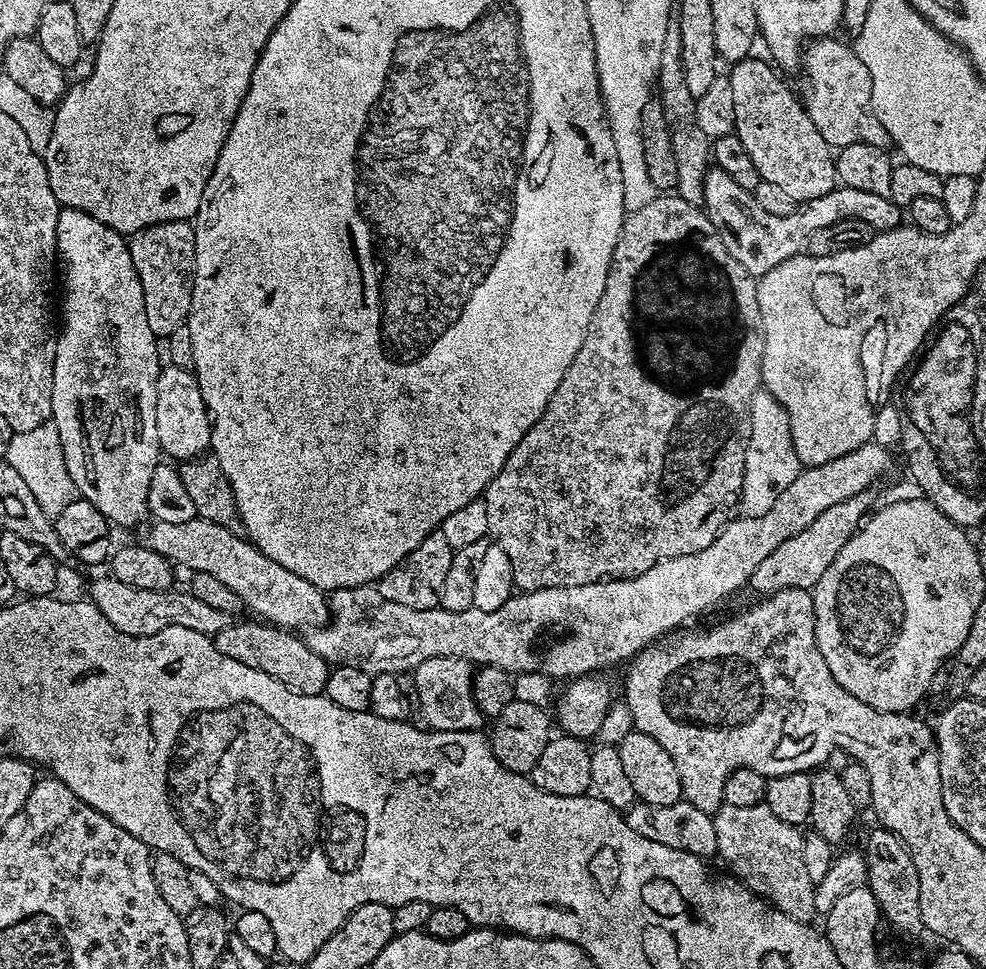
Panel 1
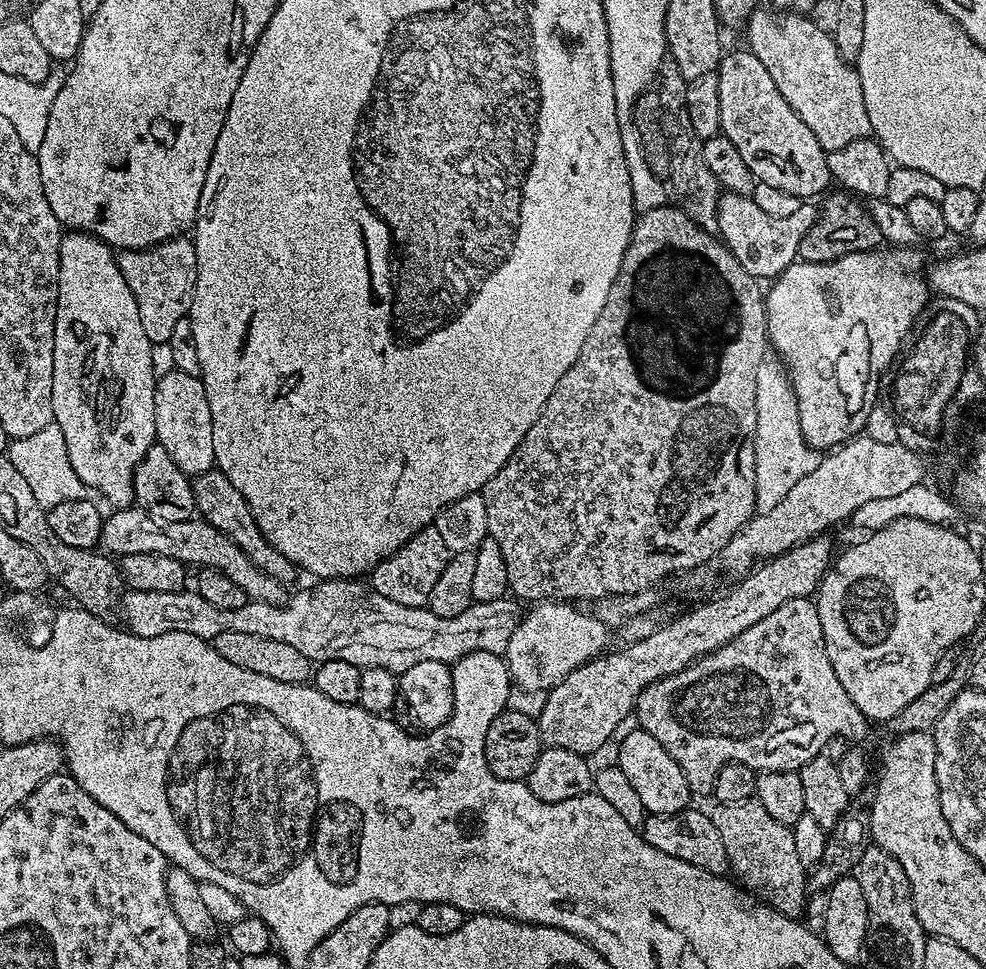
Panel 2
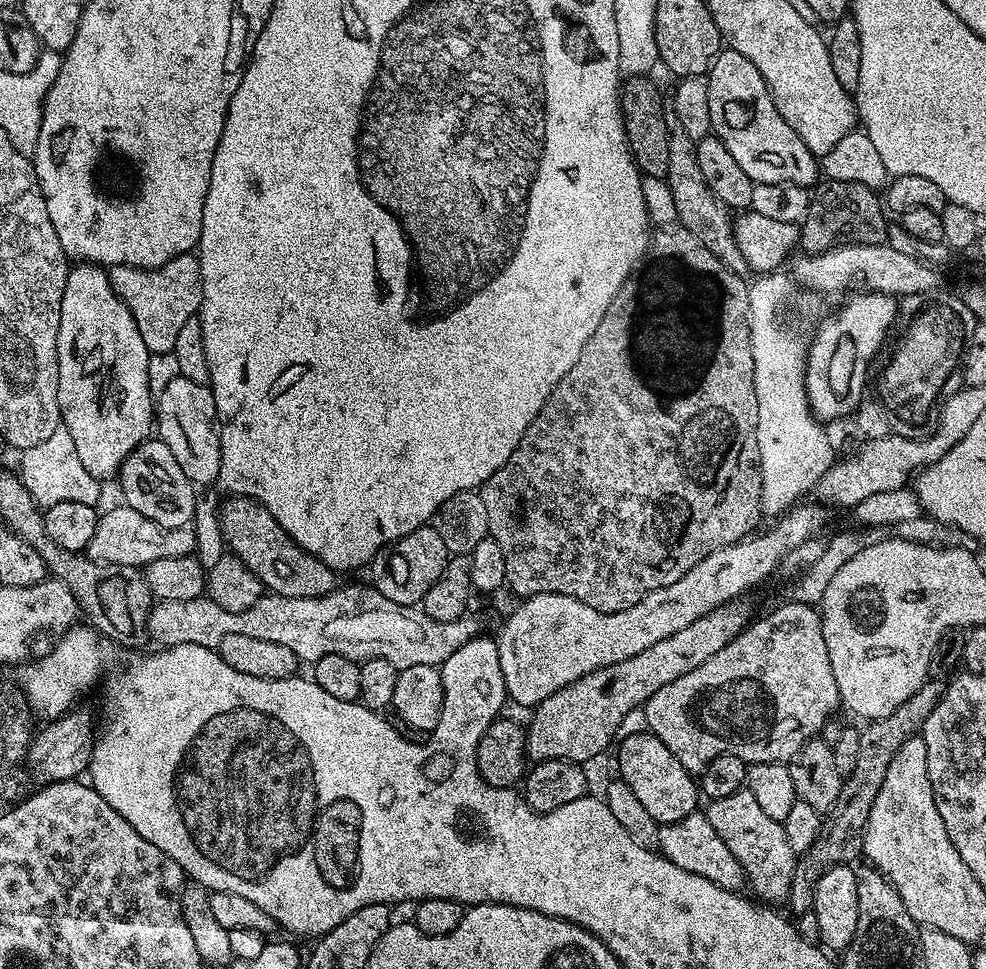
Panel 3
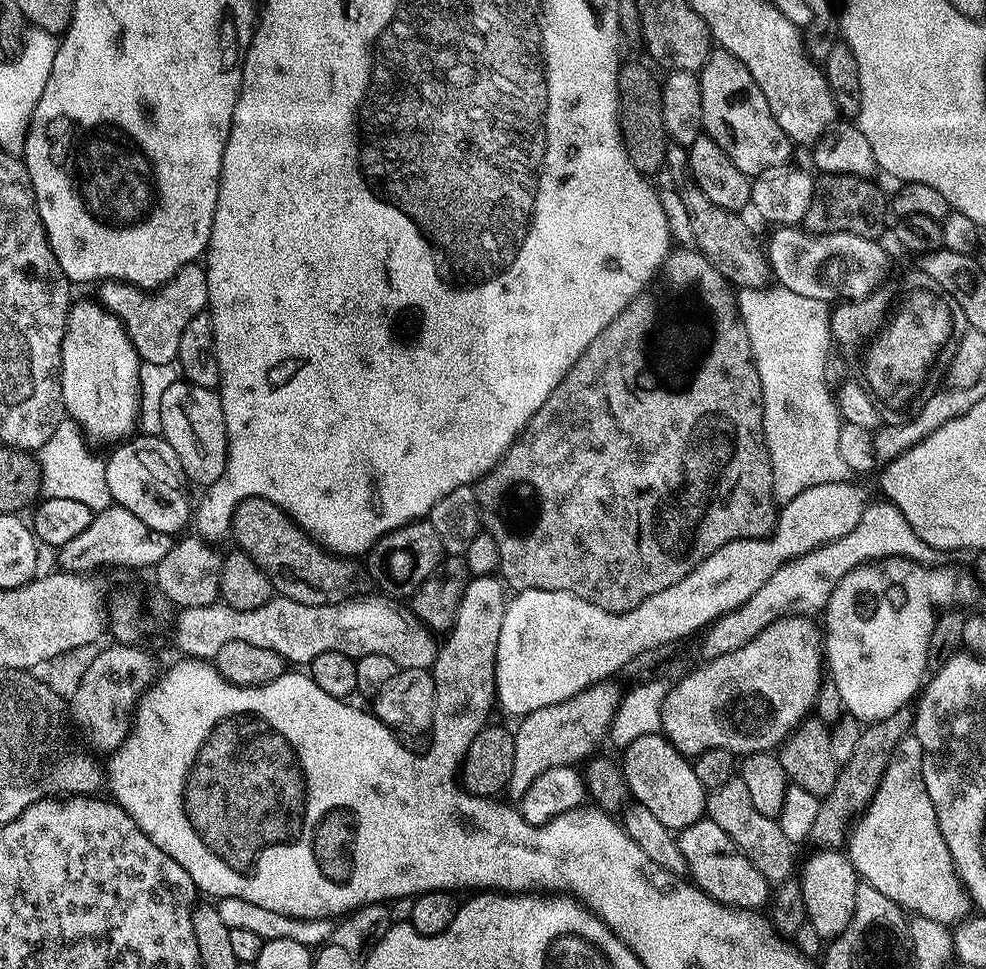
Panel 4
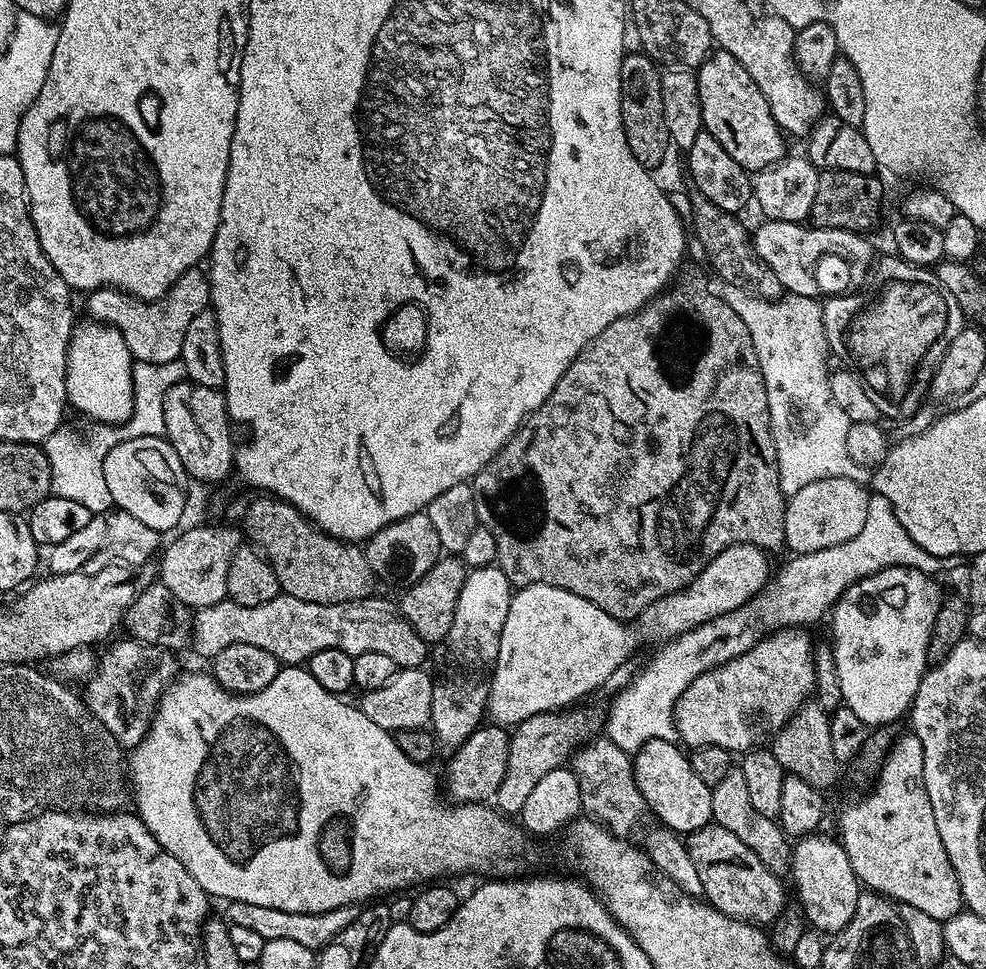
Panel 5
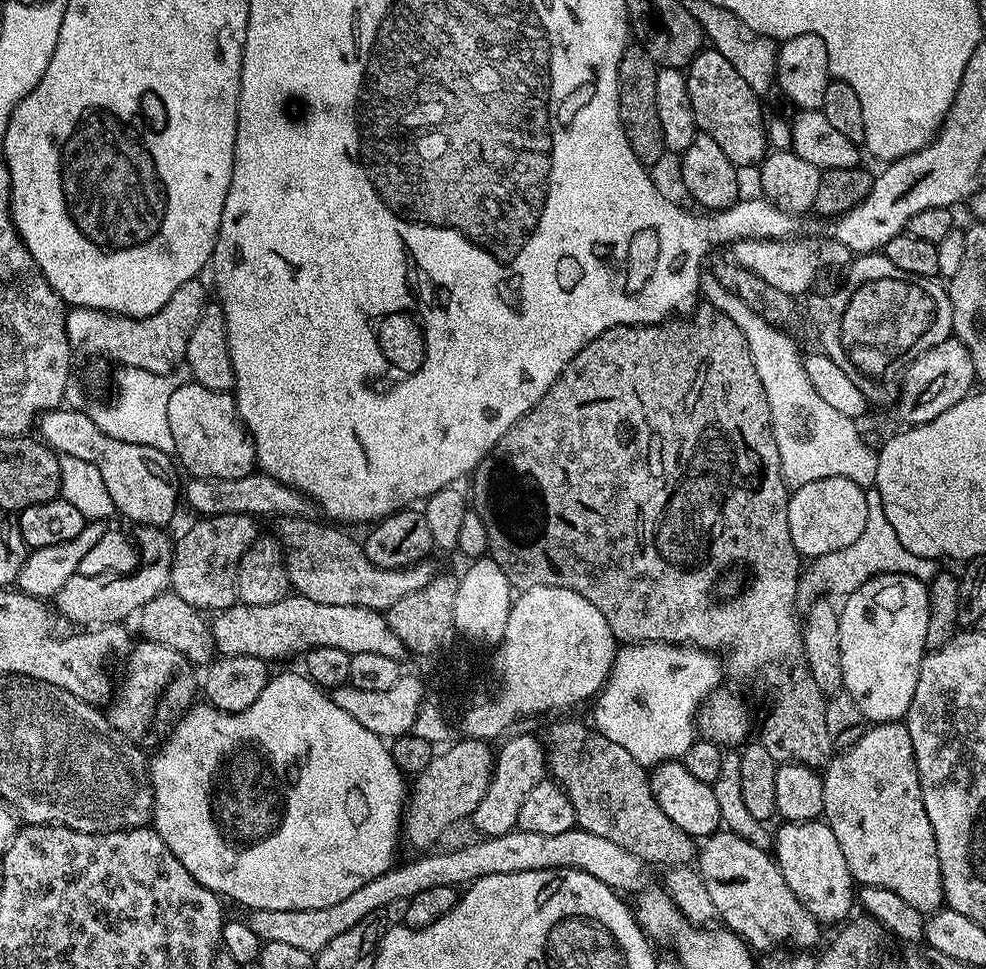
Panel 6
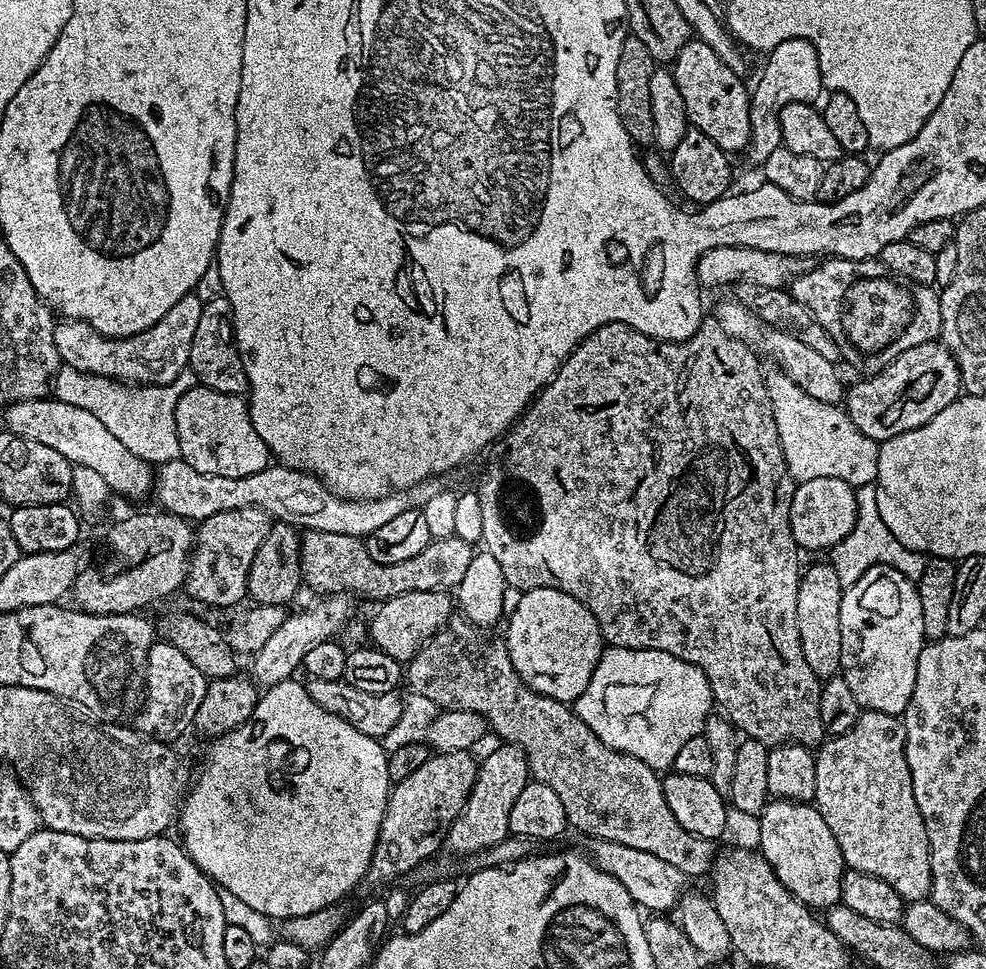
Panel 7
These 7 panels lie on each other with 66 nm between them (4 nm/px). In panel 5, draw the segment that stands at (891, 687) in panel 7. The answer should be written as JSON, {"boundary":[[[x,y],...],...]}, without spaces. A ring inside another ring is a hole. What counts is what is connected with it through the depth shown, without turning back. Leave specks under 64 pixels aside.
{"boundary":[[[884,568],[856,580],[841,594],[830,613],[832,637],[830,643],[834,662],[838,666],[838,682],[842,686],[843,707],[854,710],[858,718],[869,726],[891,725],[907,713],[918,686],[929,667],[928,639],[934,618],[940,609],[942,593],[933,577],[917,568]]]}

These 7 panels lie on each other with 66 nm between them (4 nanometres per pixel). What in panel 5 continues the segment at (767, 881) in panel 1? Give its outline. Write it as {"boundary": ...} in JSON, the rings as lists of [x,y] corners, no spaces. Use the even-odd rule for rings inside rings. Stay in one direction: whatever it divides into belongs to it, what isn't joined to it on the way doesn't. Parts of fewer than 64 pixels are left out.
{"boundary":[[[734,766],[730,774],[726,774],[726,778],[722,778],[722,782],[718,782],[718,786],[711,790],[713,821],[730,830],[730,834],[734,834],[741,842],[746,842],[746,846],[754,850],[766,870],[783,877],[792,867],[793,845],[776,820],[766,818],[763,814],[758,814],[758,810],[754,810],[746,791],[746,778],[742,778],[739,767]]]}

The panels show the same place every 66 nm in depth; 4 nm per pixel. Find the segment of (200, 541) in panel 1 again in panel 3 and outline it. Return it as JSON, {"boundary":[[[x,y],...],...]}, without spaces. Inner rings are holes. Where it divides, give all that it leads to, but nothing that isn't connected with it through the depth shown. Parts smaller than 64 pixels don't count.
{"boundary":[[[119,506],[106,511],[100,517],[100,525],[96,527],[94,538],[90,538],[86,553],[94,560],[102,563],[116,563],[118,566],[132,566],[143,569],[145,564],[158,558],[182,558],[193,555],[197,550],[196,536],[191,527],[167,528],[158,526],[158,522],[150,522],[138,510],[127,506]]]}

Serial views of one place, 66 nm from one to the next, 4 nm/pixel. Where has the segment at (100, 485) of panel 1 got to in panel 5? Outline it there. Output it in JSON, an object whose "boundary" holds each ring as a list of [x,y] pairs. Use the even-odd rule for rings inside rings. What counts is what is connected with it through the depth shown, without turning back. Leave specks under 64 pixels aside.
{"boundary":[[[91,322],[77,323],[68,343],[66,366],[66,394],[68,404],[76,407],[84,416],[100,424],[123,425],[132,413],[133,359],[122,334],[111,324]]]}

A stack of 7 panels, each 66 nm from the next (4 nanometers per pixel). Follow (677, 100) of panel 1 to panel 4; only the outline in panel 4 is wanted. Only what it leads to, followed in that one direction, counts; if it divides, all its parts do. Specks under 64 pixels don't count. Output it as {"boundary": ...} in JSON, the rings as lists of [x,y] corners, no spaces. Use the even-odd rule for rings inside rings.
{"boundary":[[[693,182],[679,185],[678,191],[686,205],[686,214],[690,214],[690,226],[694,226],[695,247],[727,278],[729,284],[737,289],[769,287],[773,279],[772,267],[768,265],[762,244],[756,241],[755,234],[743,220],[745,217],[739,212],[714,206],[714,202],[710,202],[710,198],[706,198],[706,194]]]}

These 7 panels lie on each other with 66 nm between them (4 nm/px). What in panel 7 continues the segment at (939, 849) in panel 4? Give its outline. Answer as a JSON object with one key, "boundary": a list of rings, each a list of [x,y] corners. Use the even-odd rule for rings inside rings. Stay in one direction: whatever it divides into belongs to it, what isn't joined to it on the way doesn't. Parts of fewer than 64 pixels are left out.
{"boundary":[[[872,712],[872,720],[864,720],[864,724],[868,724],[868,728],[856,728],[856,736],[836,736],[836,744],[832,744],[832,748],[836,748],[836,768],[832,768],[832,760],[824,756],[824,776],[828,776],[828,788],[816,788],[816,796],[828,796],[824,804],[836,804],[836,808],[824,808],[822,818],[826,818],[826,826],[830,826],[830,834],[834,834],[834,842],[838,842],[838,850],[842,850],[842,858],[851,871],[870,874],[882,882],[887,882],[889,886],[894,886],[894,890],[905,902],[927,900],[932,895],[930,842],[926,834],[926,822],[918,810],[918,802],[914,802],[914,786],[910,778],[910,766],[906,762],[906,726],[901,717],[881,712]],[[832,776],[836,776],[836,792],[832,792]]]}

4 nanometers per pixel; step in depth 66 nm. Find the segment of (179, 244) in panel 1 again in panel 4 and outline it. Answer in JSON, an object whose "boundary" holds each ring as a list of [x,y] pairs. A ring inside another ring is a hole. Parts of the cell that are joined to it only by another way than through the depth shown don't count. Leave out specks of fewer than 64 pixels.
{"boundary":[[[196,262],[182,266],[172,280],[155,290],[140,288],[125,280],[105,280],[99,288],[99,301],[122,321],[141,361],[146,364],[175,360],[182,330],[186,330],[190,318],[208,308],[208,273]]]}

